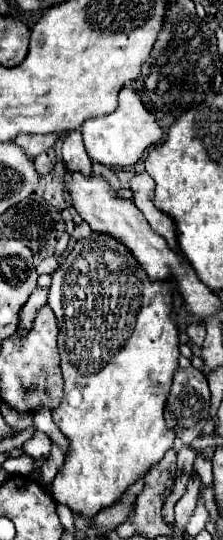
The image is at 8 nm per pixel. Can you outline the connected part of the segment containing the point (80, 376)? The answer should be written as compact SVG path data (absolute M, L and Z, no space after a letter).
M93 231L87 239L79 239L69 251L67 257L63 259L61 267L55 269L55 273L51 275L51 289L49 289L49 301L47 305L55 311L57 315L57 327L59 327L59 353L61 353L61 373L63 373L63 381L65 381L65 395L61 399L61 405L53 411L53 421L55 425L61 429L61 433L71 441L71 449L69 455L65 459L65 465L61 467L61 471L57 473L57 477L51 483L53 489L53 499L67 505L73 513L81 513L85 517L93 517L97 515L103 507L113 505L119 495L143 473L149 471L149 467L157 465L163 455L169 451L169 447L173 445L175 433L165 427L165 419L163 419L163 409L165 409L165 401L167 401L167 391L171 389L171 379L175 375L175 371L179 369L179 331L177 331L177 323L173 319L173 293L171 293L171 285L173 281L151 281L147 277L147 273L139 267L135 255L131 255L131 251L127 251L125 245L121 245L115 237L103 235Z

